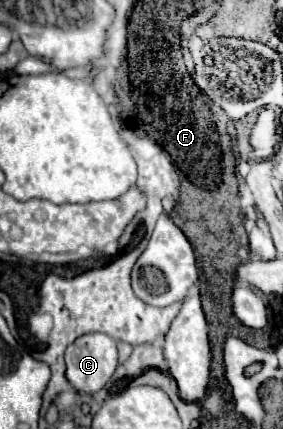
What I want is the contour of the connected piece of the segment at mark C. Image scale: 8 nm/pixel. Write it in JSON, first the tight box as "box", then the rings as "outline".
{"box":[66,333,116,393],"outline":[[[104,333],[82,335],[66,349],[66,379],[78,393],[100,391],[116,367],[116,341]]]}

